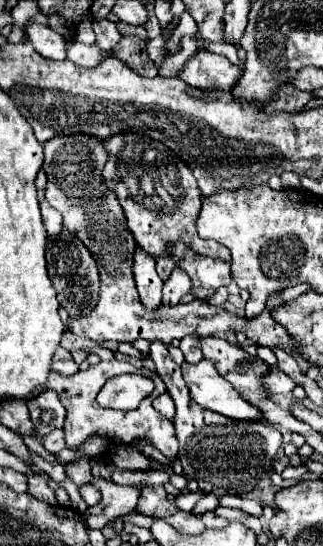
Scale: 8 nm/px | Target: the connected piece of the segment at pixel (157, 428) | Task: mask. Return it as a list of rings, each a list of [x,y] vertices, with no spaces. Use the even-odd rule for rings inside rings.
[[[100,361],[98,365],[92,365],[88,367],[86,371],[78,371],[70,377],[62,375],[62,373],[56,373],[52,371],[48,375],[48,381],[44,385],[44,389],[54,389],[62,401],[62,405],[66,407],[66,423],[64,423],[64,433],[68,435],[68,447],[78,447],[88,435],[92,433],[100,433],[112,441],[122,441],[122,443],[130,443],[130,441],[136,441],[140,437],[146,437],[152,441],[152,445],[162,453],[166,455],[170,461],[176,459],[176,453],[178,453],[179,445],[176,441],[176,433],[174,433],[174,427],[172,427],[172,421],[170,419],[164,419],[162,415],[158,415],[152,407],[152,401],[166,391],[162,379],[156,375],[156,373],[150,373],[146,367],[136,367],[134,363],[128,363],[128,361]],[[120,373],[142,373],[142,375],[150,375],[150,379],[154,381],[154,391],[140,403],[138,409],[134,411],[114,411],[114,409],[106,409],[106,407],[100,407],[96,403],[96,395],[98,391],[102,389],[102,385],[106,383],[108,377],[112,375],[120,375]]]

